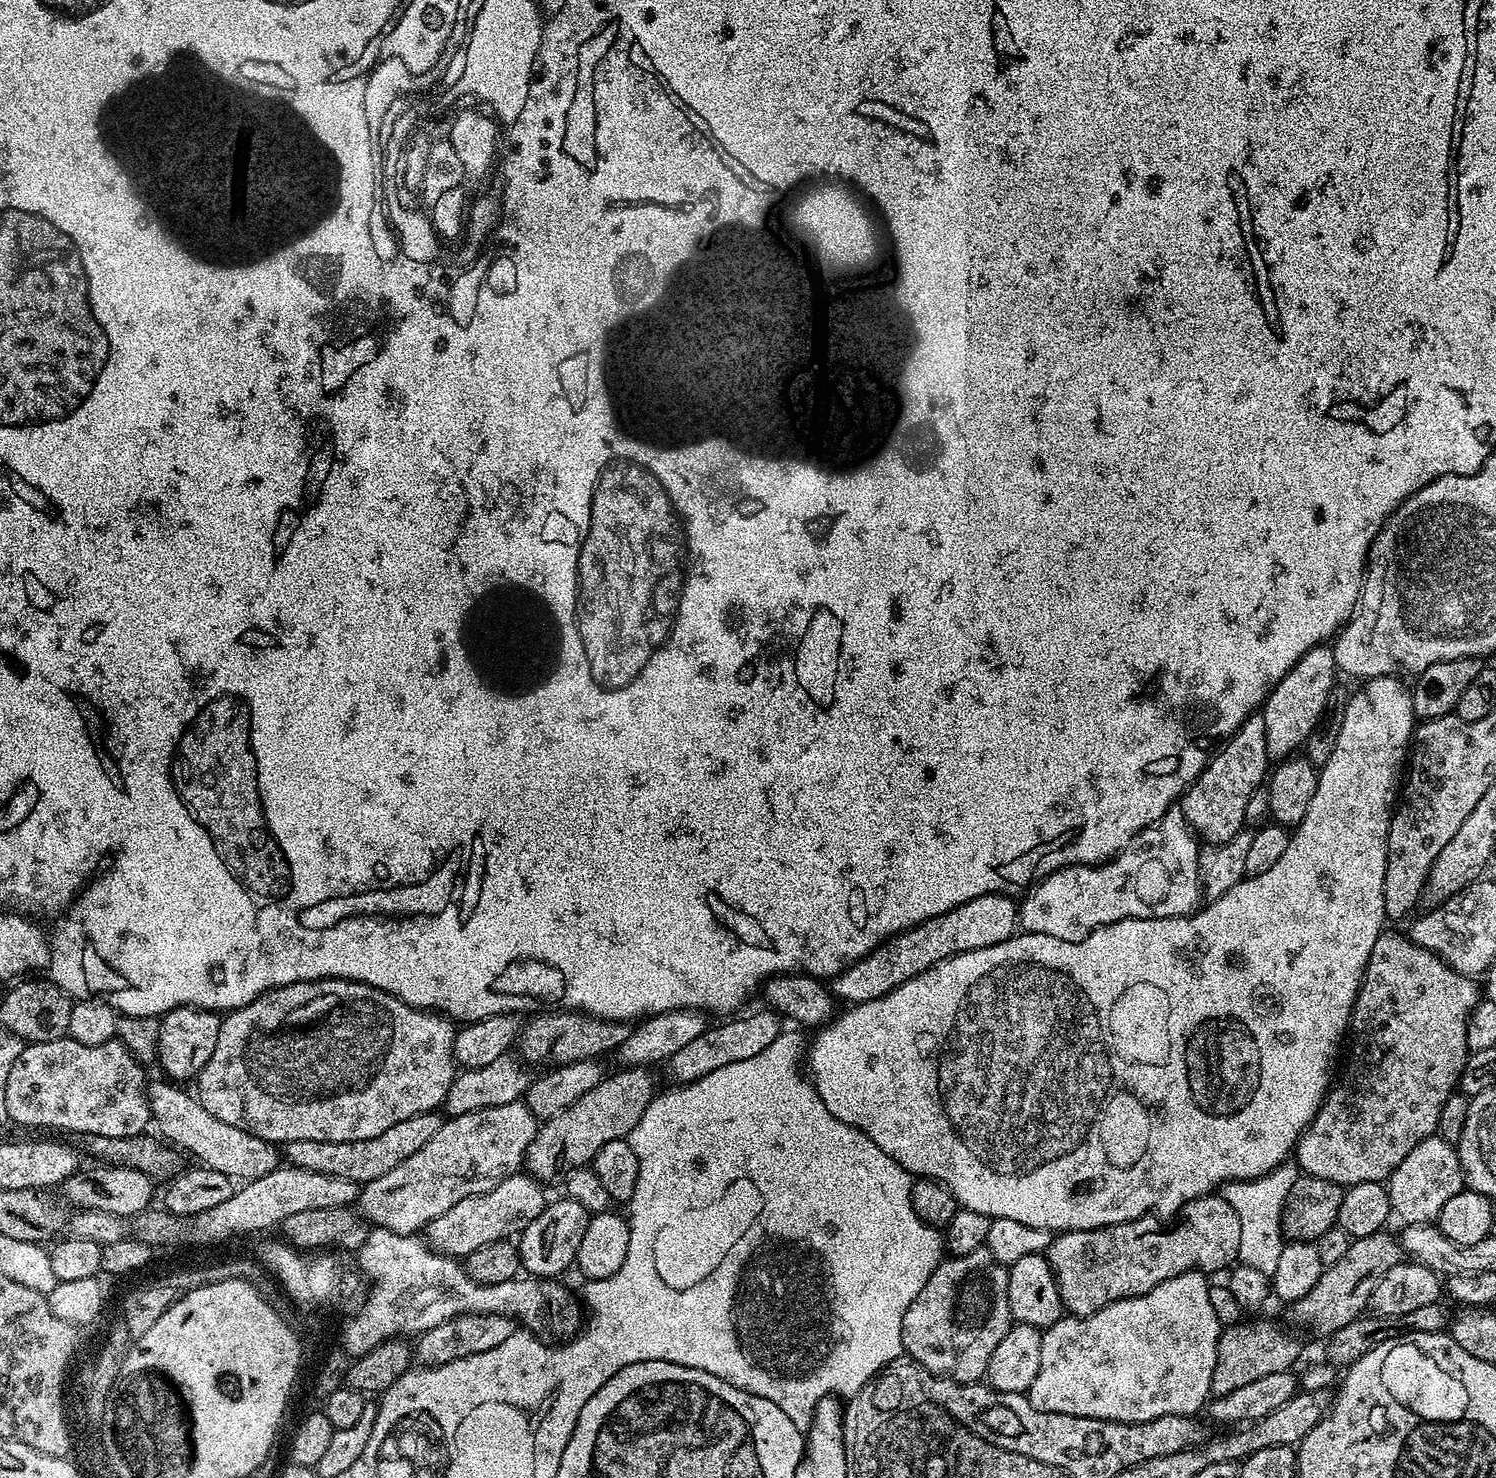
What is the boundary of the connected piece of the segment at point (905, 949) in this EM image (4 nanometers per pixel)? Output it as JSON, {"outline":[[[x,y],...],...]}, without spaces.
{"outline":[[[991,892],[974,898],[946,914],[916,924],[897,936],[889,936],[870,954],[855,960],[849,968],[844,968],[838,975],[831,977],[830,991],[837,1001],[847,1002],[849,1005],[882,998],[898,990],[898,986],[910,982],[910,978],[918,978],[918,974],[930,970],[938,962],[963,952],[982,950],[998,942],[1006,942],[1011,936],[1017,935],[1017,932],[1017,901],[1013,897],[999,896],[997,892]]]}

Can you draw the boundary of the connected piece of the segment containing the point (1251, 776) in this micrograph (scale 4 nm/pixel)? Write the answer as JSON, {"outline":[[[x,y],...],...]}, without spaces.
{"outline":[[[1266,742],[1254,752],[1242,752],[1242,774],[1234,782],[1193,782],[1185,790],[1178,807],[1183,812],[1185,822],[1205,845],[1225,844],[1234,838],[1234,834],[1245,831],[1246,805],[1250,803],[1250,794],[1265,783],[1270,772],[1270,759]]]}

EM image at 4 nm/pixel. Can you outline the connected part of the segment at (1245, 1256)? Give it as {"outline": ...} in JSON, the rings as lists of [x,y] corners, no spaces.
{"outline":[[[1285,1162],[1267,1172],[1265,1176],[1253,1180],[1232,1180],[1223,1185],[1218,1192],[1223,1200],[1234,1206],[1234,1214],[1238,1214],[1238,1226],[1242,1229],[1238,1241],[1239,1263],[1254,1266],[1254,1270],[1262,1270],[1262,1274],[1270,1278],[1278,1266],[1278,1258],[1282,1258],[1282,1250],[1286,1243],[1282,1210],[1286,1206],[1290,1186],[1294,1186],[1297,1175],[1297,1165]]]}

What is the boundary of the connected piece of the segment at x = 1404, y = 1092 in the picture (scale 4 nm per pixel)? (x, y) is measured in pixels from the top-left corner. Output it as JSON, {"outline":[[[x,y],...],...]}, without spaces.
{"outline":[[[1390,932],[1381,933],[1368,959],[1367,970],[1364,972],[1364,980],[1360,984],[1359,993],[1356,995],[1355,1006],[1352,1007],[1350,1021],[1351,1033],[1356,1033],[1352,1047],[1358,1051],[1360,1058],[1364,1058],[1364,1064],[1368,1064],[1368,1068],[1372,1068],[1372,1076],[1368,1076],[1368,1080],[1364,1080],[1364,1084],[1348,1084],[1348,1088],[1344,1088],[1344,1092],[1336,1090],[1336,1096],[1331,1096],[1332,1104],[1328,1104],[1328,1108],[1321,1104],[1316,1116],[1324,1116],[1324,1120],[1332,1120],[1332,1124],[1336,1124],[1336,1128],[1340,1128],[1340,1120],[1344,1120],[1344,1124],[1348,1124],[1348,1128],[1356,1128],[1356,1132],[1364,1132],[1364,1152],[1384,1152],[1384,1156],[1392,1156],[1392,1160],[1380,1160],[1380,1164],[1392,1164],[1397,1167],[1400,1161],[1396,1160],[1396,1156],[1400,1156],[1400,1159],[1404,1160],[1419,1141],[1436,1132],[1441,1107],[1446,1098],[1453,1095],[1459,1083],[1460,1074],[1470,1054],[1467,1044],[1467,1021],[1480,1001],[1480,988],[1477,983],[1476,985],[1474,983],[1476,982],[1473,977],[1457,972],[1449,967],[1441,957],[1424,949],[1409,937],[1390,934]]]}

